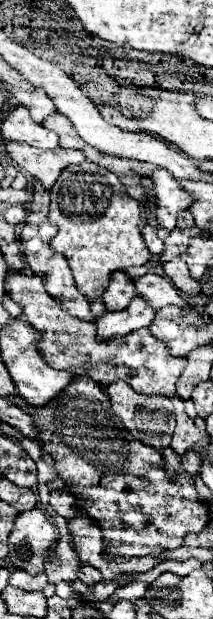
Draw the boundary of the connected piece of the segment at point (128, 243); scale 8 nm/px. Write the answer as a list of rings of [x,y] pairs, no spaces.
[[[112,183],[112,199],[108,199],[104,215],[100,215],[100,219],[92,219],[92,223],[64,219],[60,211],[50,211],[48,219],[58,225],[58,235],[50,241],[52,251],[68,259],[76,289],[88,299],[102,297],[114,271],[124,271],[132,265],[144,265],[150,259],[150,253],[140,235],[140,203],[126,193],[122,183]]]

